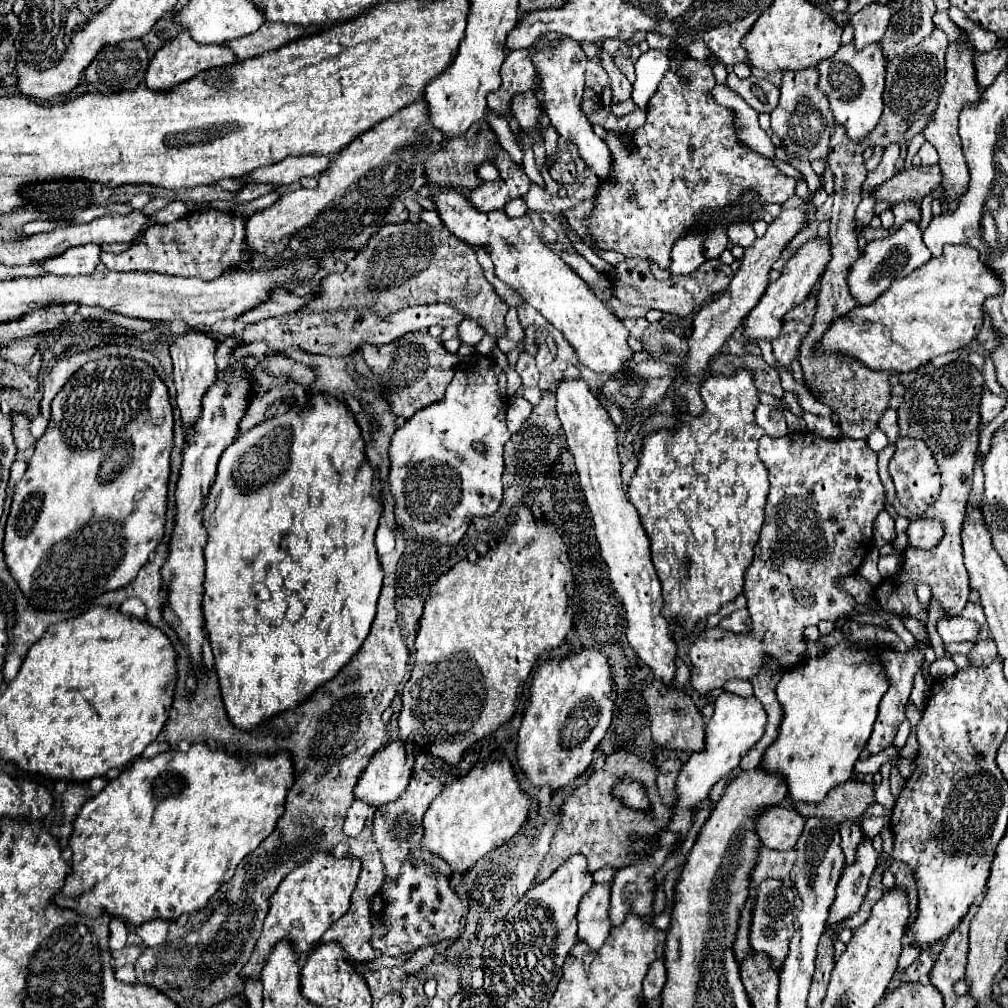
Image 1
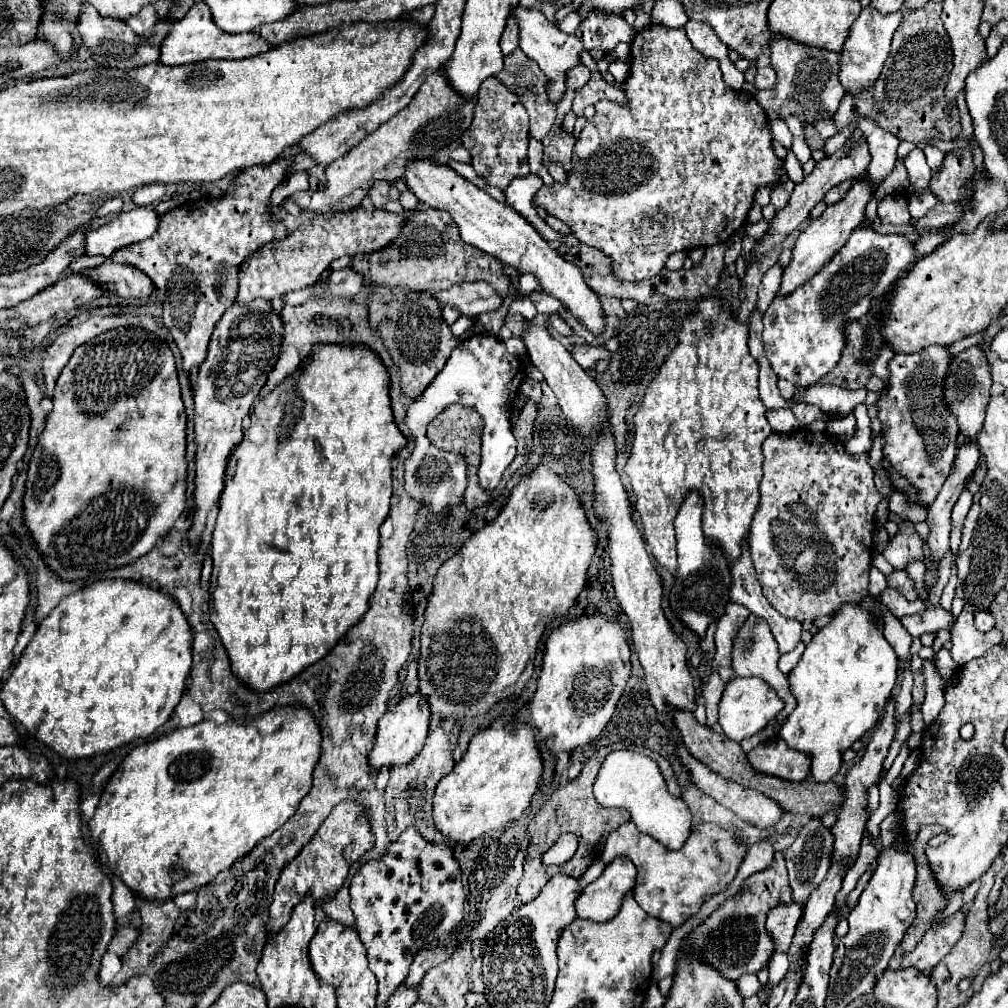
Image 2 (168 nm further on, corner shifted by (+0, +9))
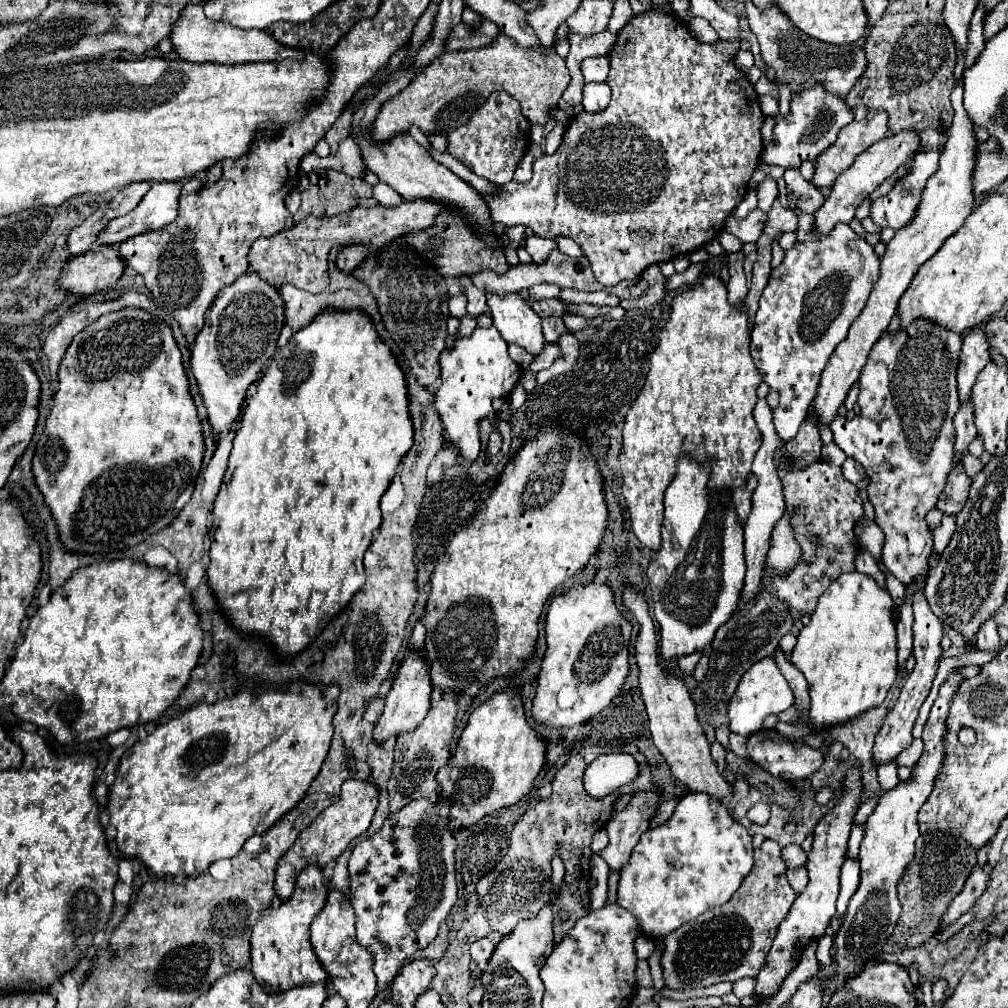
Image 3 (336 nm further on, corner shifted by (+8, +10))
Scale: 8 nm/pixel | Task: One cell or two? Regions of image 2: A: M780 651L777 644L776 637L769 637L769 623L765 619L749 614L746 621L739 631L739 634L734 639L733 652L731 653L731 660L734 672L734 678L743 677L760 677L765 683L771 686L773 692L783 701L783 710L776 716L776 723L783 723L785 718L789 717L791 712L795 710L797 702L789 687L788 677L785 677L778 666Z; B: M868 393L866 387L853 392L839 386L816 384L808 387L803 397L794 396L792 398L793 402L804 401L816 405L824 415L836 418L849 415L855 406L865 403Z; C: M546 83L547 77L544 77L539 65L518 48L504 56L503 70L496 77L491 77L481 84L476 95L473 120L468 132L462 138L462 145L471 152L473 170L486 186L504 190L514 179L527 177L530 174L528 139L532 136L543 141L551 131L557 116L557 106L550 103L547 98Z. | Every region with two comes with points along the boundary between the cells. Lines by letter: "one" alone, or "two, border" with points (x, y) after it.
A: one
B: one
C: two, border (495, 77), (517, 95), (529, 117), (530, 135)

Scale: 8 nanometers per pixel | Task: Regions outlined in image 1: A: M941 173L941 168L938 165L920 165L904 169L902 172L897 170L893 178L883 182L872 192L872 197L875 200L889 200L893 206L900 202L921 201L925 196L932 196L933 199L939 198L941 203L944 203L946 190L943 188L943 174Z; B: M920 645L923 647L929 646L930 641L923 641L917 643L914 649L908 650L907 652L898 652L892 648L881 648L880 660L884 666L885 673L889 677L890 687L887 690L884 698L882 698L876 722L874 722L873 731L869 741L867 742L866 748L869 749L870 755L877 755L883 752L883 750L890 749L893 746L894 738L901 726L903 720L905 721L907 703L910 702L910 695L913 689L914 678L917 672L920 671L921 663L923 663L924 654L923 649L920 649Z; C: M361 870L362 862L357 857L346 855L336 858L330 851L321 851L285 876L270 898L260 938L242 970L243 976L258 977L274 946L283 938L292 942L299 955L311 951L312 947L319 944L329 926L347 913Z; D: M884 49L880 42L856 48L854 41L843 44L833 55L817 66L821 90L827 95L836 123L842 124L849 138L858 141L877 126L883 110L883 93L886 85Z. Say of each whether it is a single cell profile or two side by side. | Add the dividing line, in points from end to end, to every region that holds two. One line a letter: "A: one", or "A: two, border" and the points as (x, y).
A: one
B: one
C: one
D: one

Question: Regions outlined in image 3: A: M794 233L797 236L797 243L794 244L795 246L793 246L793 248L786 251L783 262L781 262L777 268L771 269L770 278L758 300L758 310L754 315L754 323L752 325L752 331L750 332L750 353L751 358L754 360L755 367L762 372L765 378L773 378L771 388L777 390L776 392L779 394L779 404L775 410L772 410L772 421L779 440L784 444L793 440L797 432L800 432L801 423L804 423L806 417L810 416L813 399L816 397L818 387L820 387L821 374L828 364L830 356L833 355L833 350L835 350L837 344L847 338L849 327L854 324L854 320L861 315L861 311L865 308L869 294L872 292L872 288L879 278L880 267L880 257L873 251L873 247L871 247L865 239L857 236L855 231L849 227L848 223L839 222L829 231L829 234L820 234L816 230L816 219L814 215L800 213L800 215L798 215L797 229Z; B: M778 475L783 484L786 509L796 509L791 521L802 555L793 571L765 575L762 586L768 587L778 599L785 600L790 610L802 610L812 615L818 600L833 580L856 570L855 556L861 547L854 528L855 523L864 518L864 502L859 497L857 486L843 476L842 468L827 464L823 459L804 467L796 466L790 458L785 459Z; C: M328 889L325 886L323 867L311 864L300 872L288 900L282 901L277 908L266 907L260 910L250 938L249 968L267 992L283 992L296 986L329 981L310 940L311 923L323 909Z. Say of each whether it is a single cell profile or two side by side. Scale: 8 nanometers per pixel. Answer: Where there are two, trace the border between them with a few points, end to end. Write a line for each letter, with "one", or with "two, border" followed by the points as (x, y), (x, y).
A: one
B: one
C: one

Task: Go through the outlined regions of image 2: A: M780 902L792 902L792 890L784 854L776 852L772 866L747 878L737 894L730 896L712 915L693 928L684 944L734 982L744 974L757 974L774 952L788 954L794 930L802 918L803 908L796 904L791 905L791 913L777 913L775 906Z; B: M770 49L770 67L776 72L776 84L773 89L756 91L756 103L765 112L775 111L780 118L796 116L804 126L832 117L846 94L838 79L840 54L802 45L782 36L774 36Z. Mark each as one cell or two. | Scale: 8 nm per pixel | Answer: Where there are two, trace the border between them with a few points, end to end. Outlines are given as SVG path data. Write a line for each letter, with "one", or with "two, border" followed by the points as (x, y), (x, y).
A: two, border (774, 907), (765, 917), (764, 923), (765, 931), (771, 937), (774, 951)
B: one

